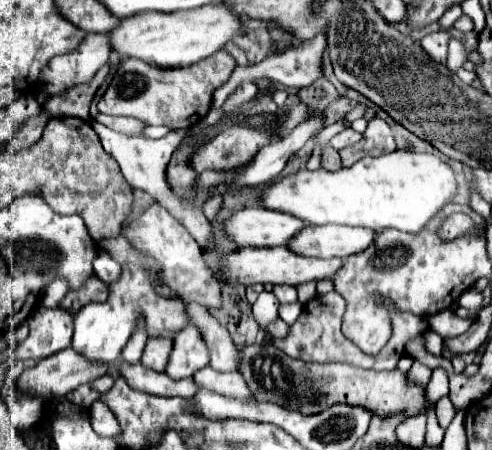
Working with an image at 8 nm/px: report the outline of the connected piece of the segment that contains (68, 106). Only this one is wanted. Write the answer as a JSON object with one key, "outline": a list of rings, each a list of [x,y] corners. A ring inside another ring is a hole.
{"outline":[[[108,65],[104,69],[100,69],[92,81],[88,83],[82,83],[82,85],[76,85],[72,89],[66,89],[64,93],[60,95],[54,95],[54,97],[48,97],[46,103],[44,103],[44,109],[52,115],[52,117],[80,117],[80,119],[88,119],[88,107],[90,107],[90,101],[96,93],[96,89],[104,83],[108,75]]]}

